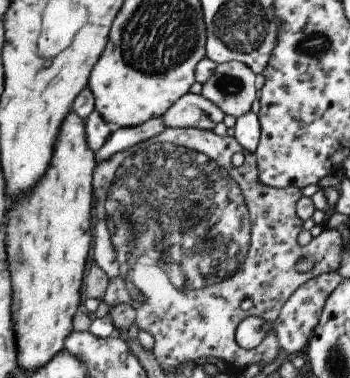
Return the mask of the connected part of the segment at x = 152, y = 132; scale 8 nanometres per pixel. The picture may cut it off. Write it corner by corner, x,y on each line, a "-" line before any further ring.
163,116
153,118
134,127
120,129
115,127
111,136
107,138
107,142
99,148
99,152
95,152
95,160
97,160
97,164
101,164
101,162
109,160
111,156
115,156
117,152
127,150
127,148
131,148
131,146
135,146
143,140
157,136
165,128
167,128
167,124
165,124

